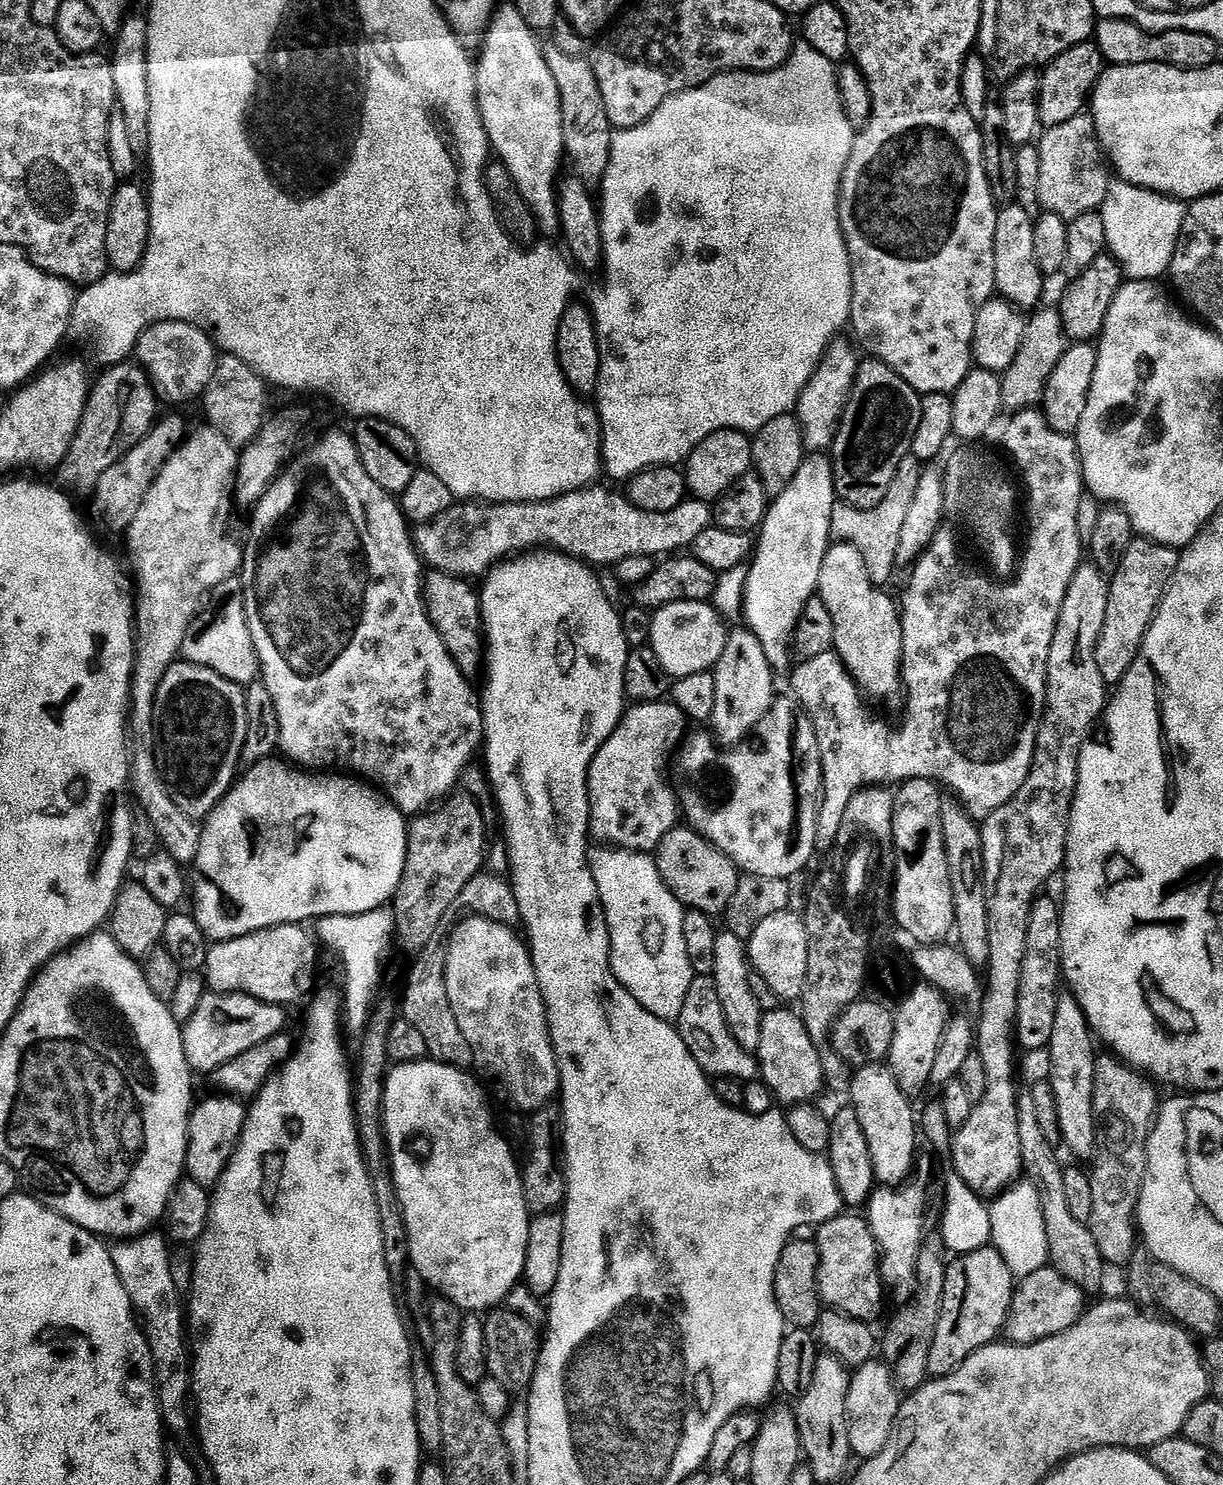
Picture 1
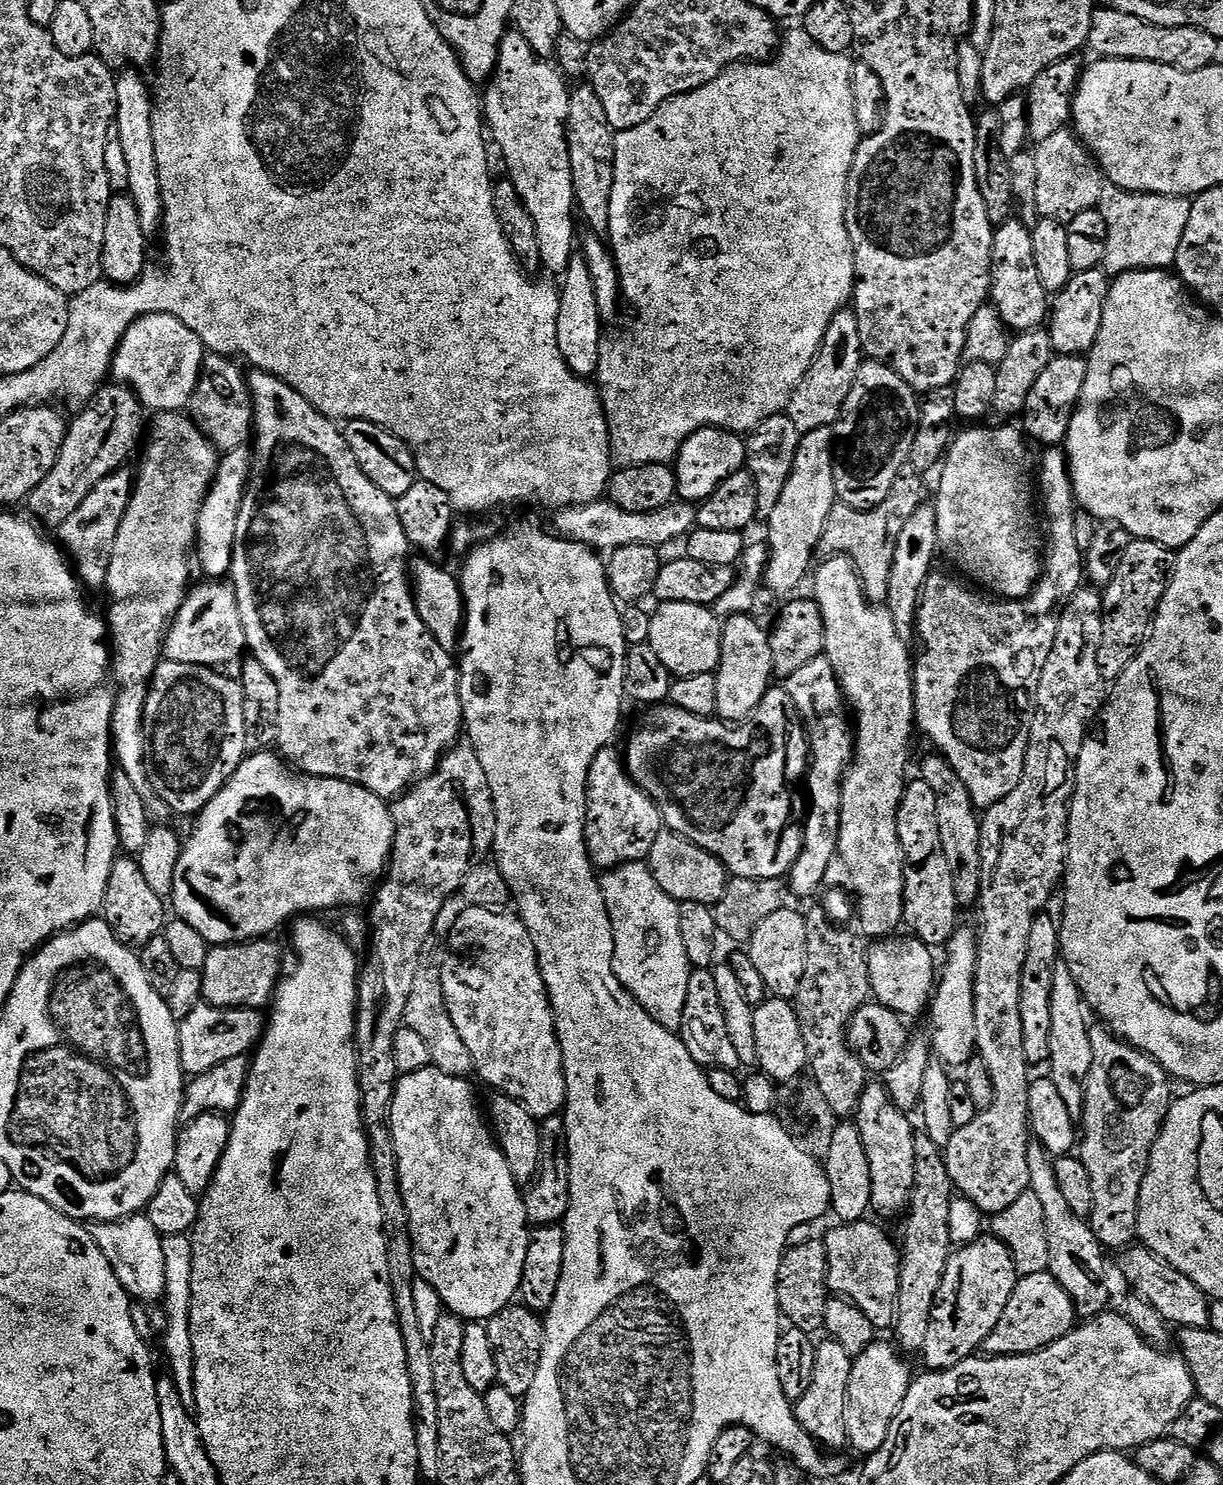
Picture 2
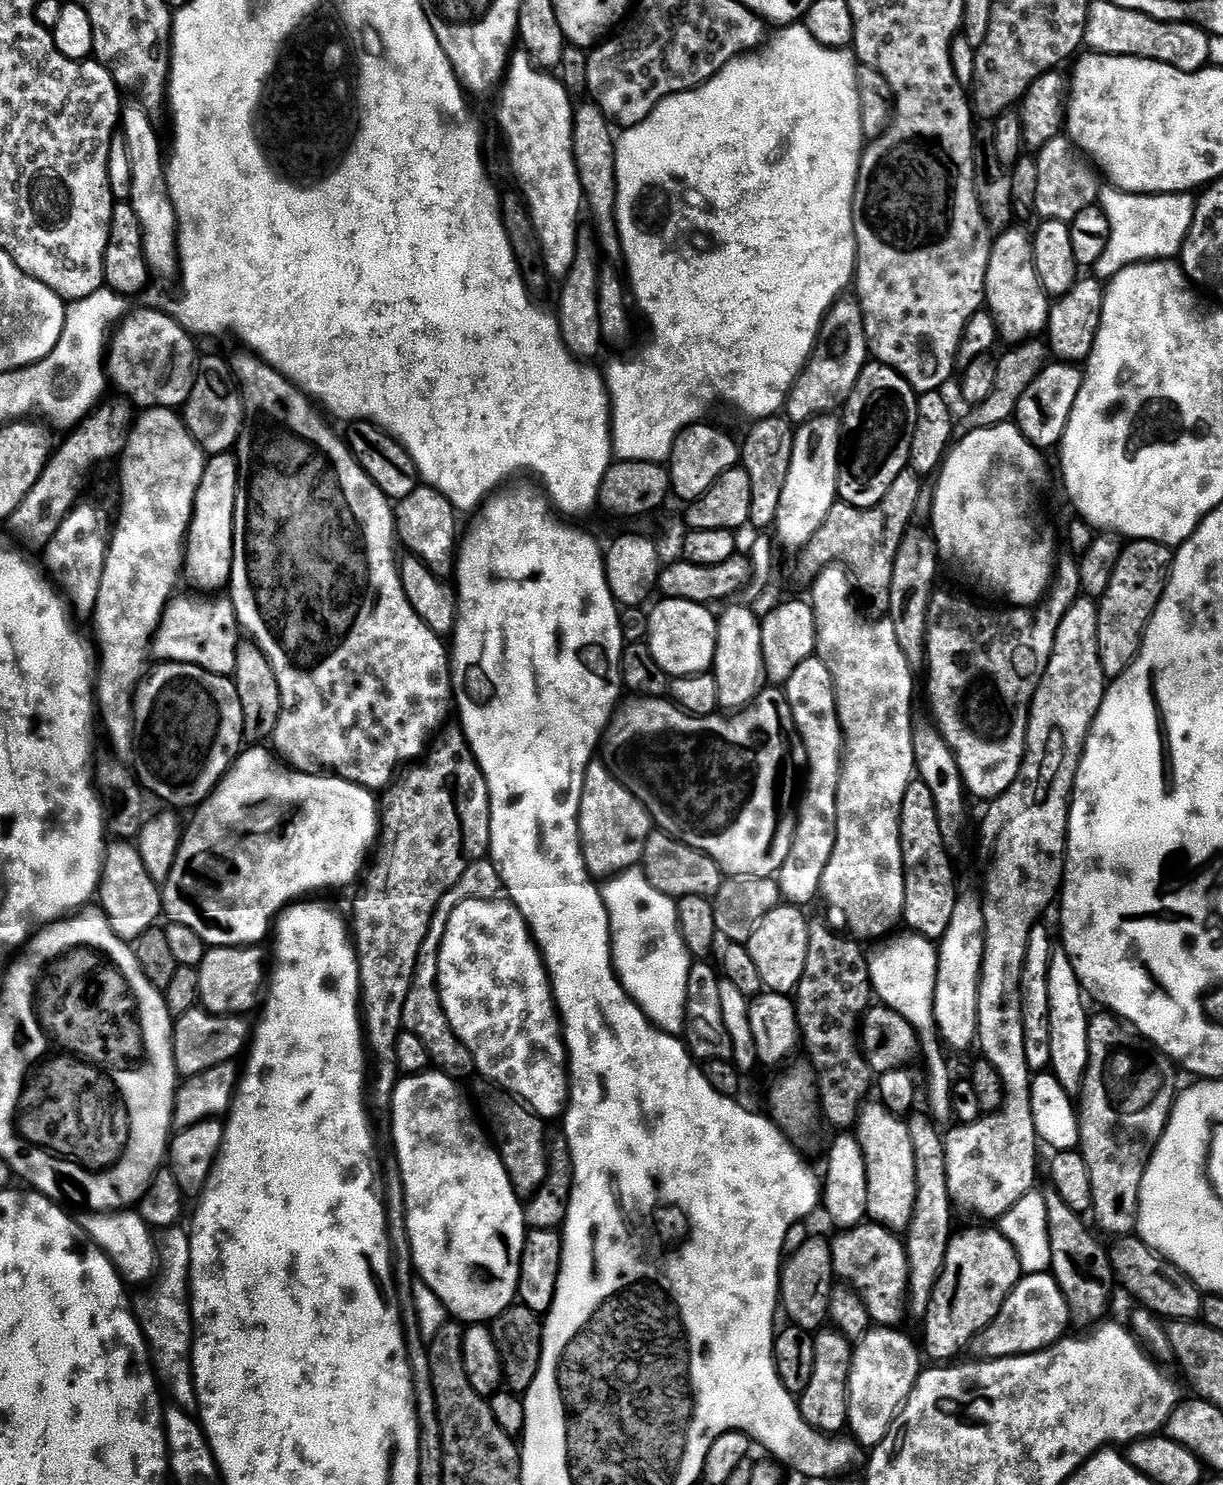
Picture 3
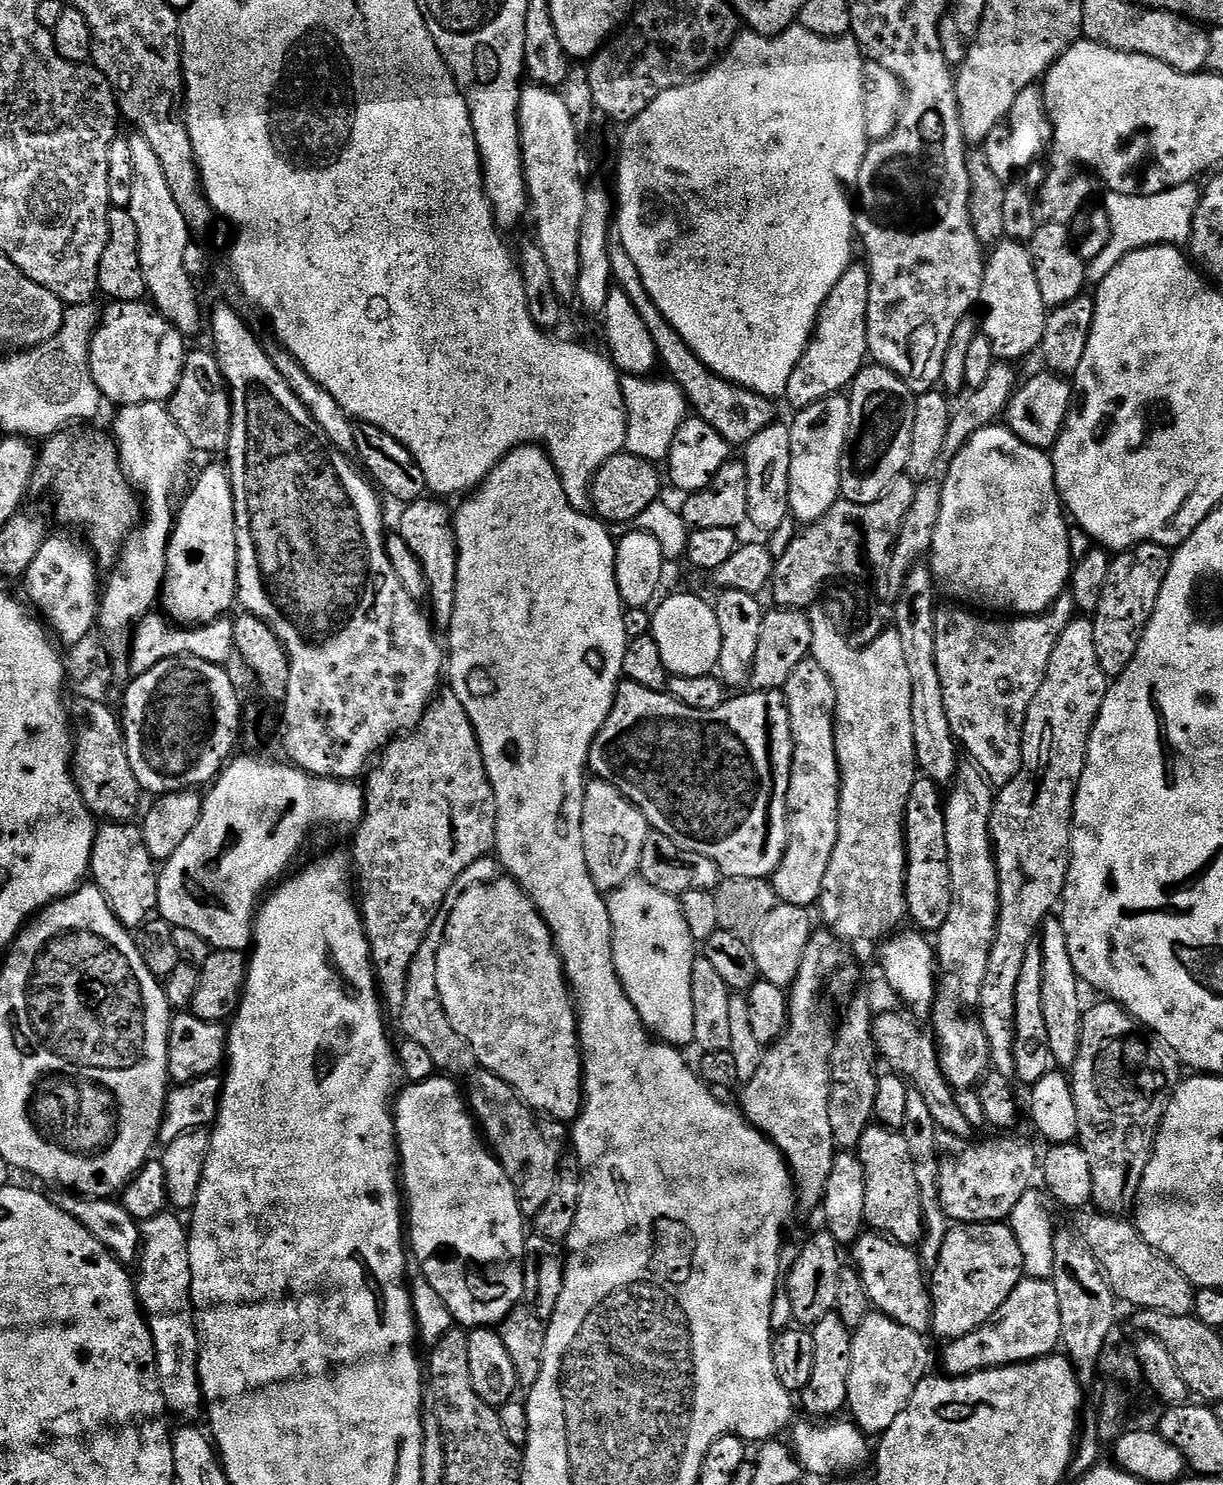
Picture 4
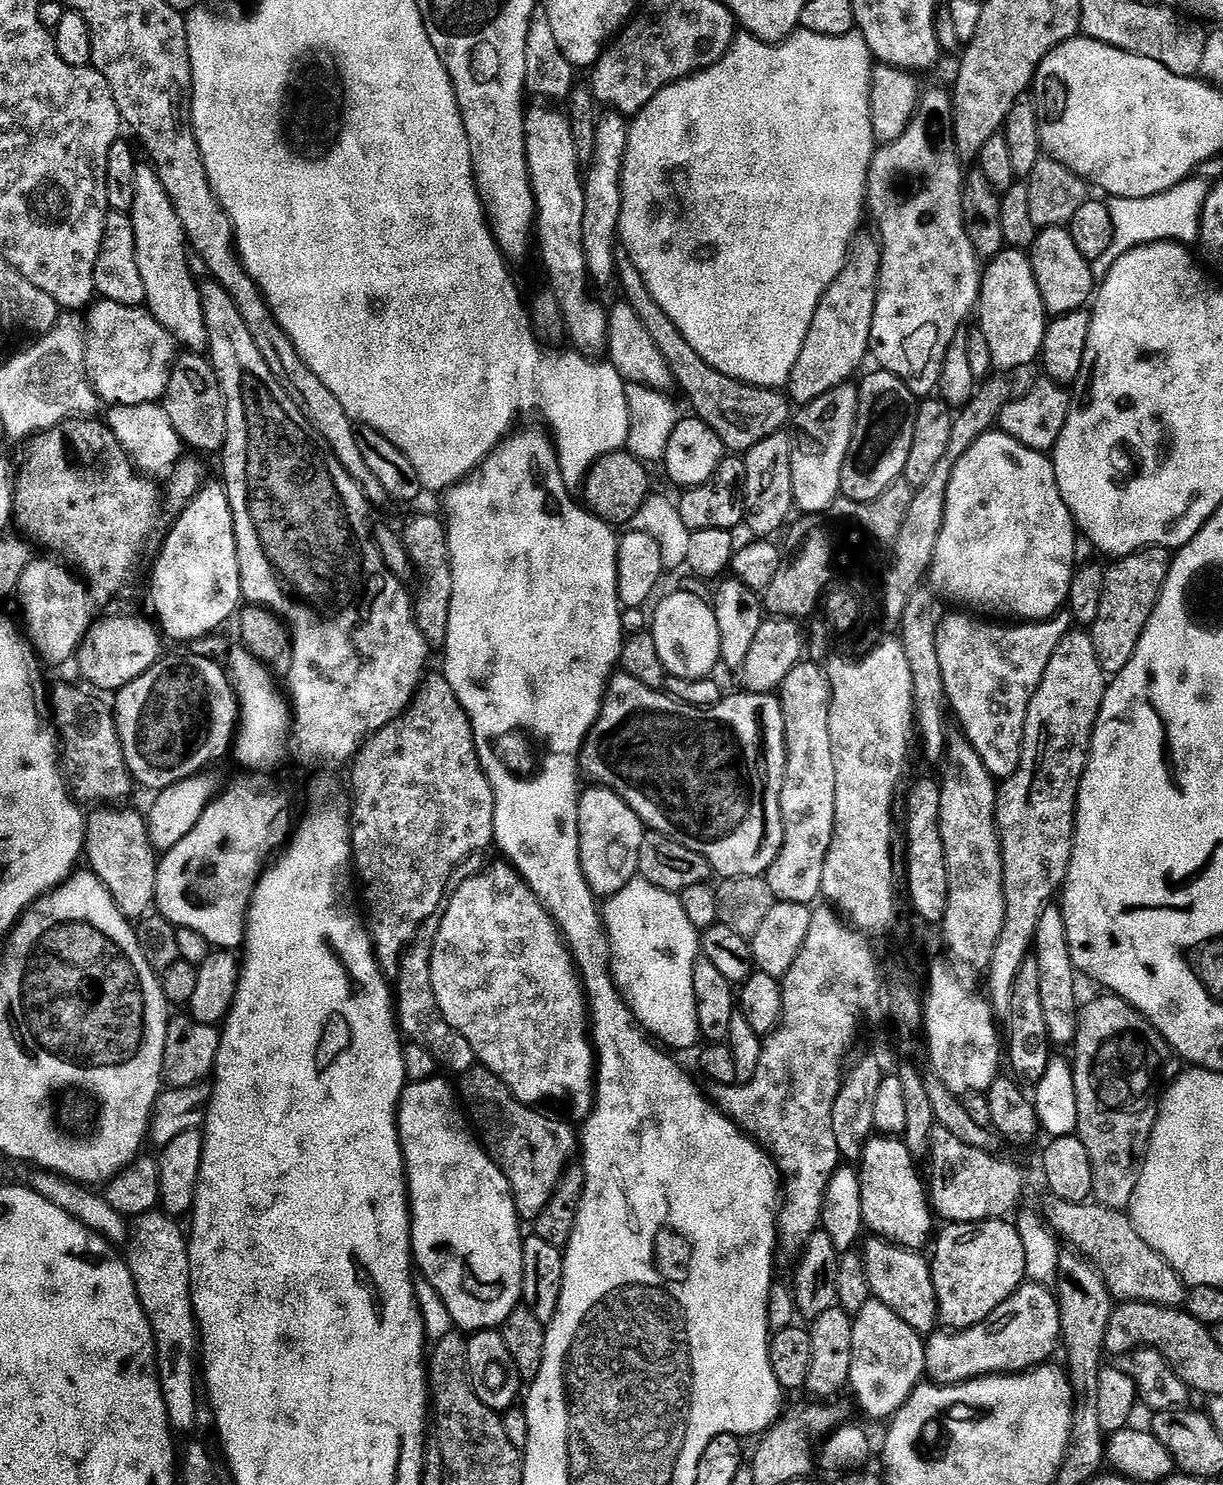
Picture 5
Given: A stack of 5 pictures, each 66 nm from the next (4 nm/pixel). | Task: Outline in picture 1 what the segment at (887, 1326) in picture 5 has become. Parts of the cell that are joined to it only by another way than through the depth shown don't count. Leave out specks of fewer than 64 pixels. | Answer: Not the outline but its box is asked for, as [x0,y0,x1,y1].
[846,1359,902,1458]

